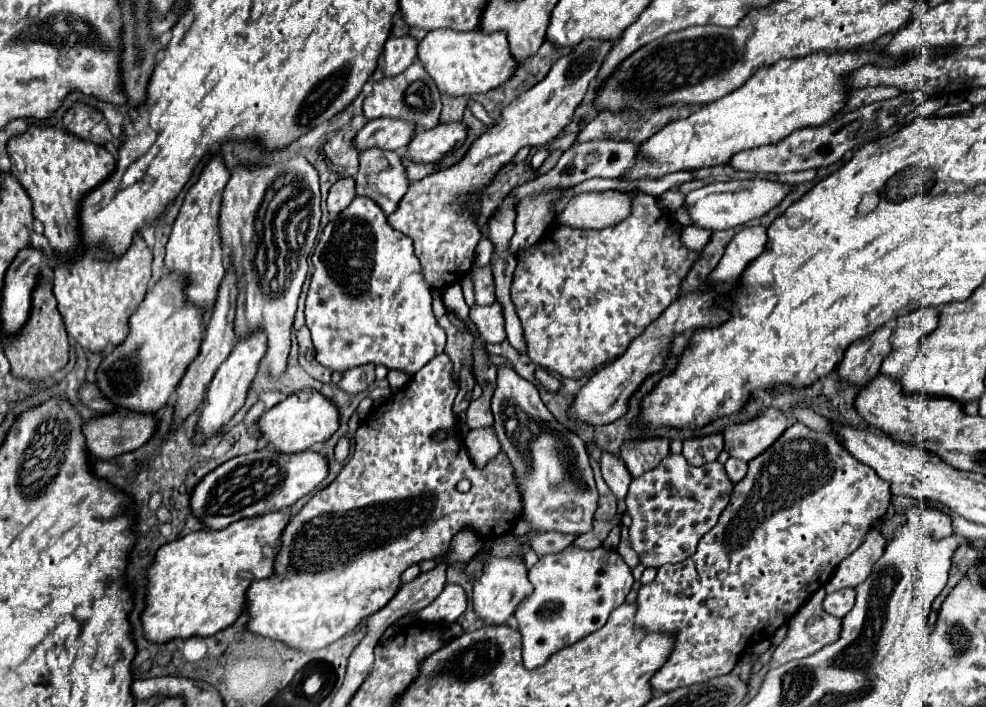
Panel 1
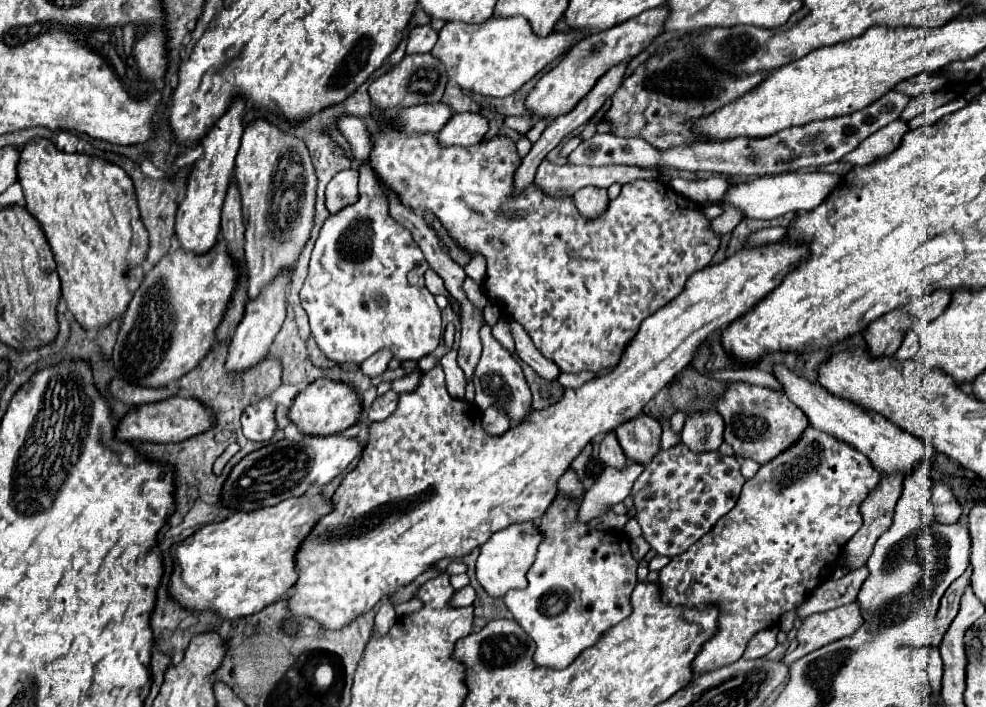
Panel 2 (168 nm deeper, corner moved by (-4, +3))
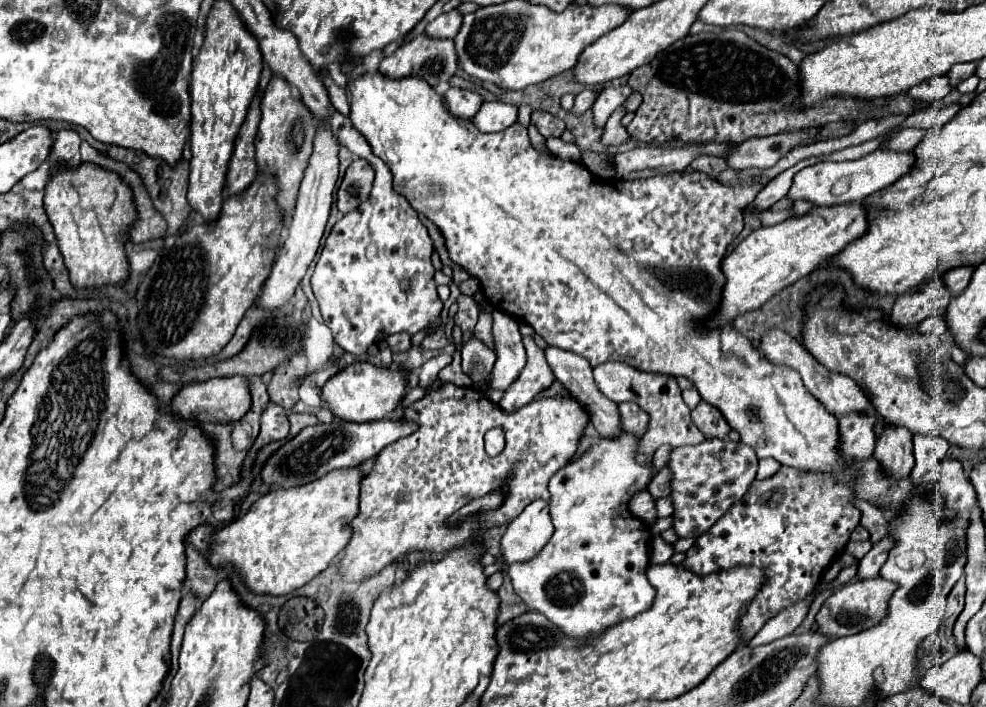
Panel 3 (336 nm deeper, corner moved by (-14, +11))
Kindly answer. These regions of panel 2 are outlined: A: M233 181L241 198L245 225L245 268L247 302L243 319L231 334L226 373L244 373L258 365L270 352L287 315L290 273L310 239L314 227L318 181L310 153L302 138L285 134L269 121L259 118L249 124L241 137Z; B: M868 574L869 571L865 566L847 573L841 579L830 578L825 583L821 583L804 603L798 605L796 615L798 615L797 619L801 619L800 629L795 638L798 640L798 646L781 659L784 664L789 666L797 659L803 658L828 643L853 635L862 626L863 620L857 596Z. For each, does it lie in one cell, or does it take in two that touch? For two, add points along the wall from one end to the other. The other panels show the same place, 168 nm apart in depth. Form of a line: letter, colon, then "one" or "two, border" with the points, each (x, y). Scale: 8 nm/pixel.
A: two, border (289, 273), (283, 271), (266, 285), (255, 298), (247, 300)
B: two, border (856, 602), (814, 612), (801, 620)

